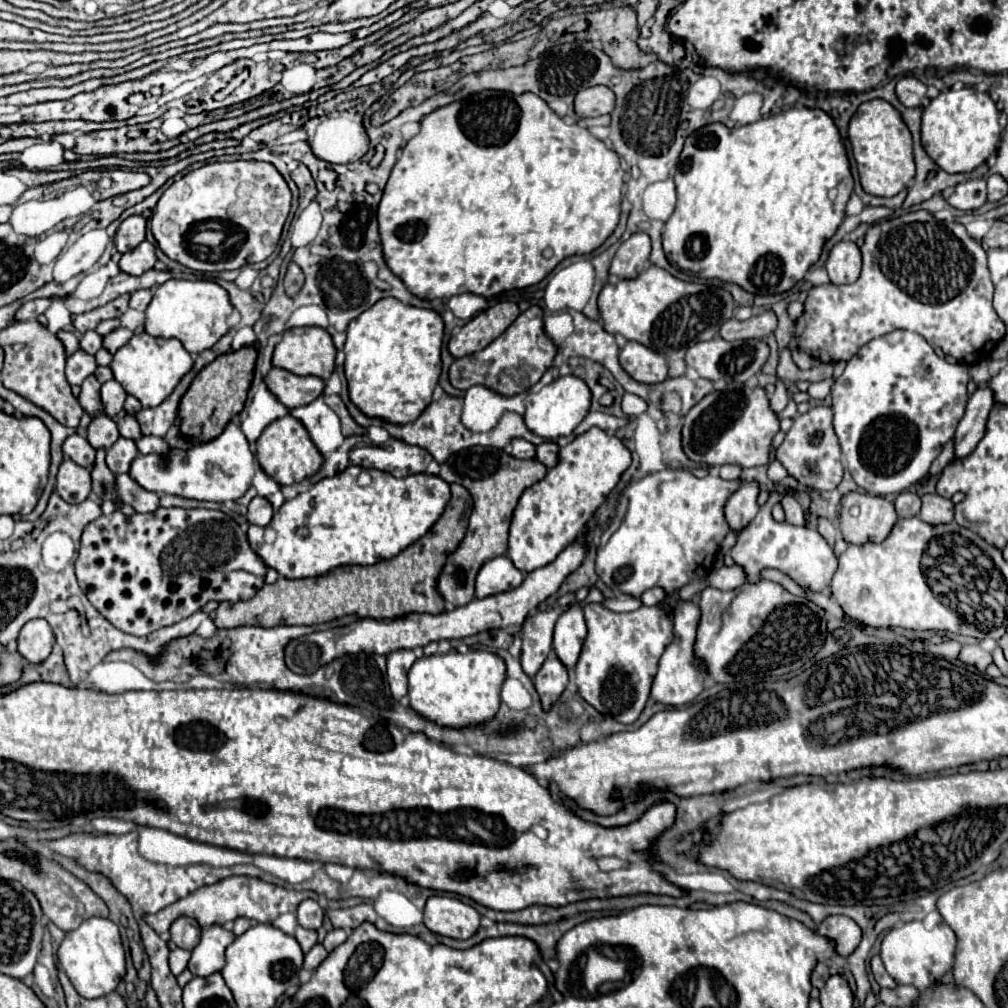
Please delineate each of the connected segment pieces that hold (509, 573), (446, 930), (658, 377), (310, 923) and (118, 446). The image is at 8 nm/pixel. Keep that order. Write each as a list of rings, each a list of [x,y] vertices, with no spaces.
[[[494,557],[482,565],[476,577],[476,597],[484,599],[490,595],[498,595],[502,591],[514,589],[522,583],[522,573],[514,567],[514,563],[506,557]]]
[[[432,895],[424,907],[424,925],[438,935],[468,939],[478,931],[480,915],[456,897]]]
[[[628,341],[624,345],[620,351],[620,365],[632,379],[640,383],[660,383],[668,377],[664,357],[636,341]]]
[[[306,899],[298,905],[298,911],[296,911],[296,917],[298,917],[298,923],[306,929],[318,929],[322,925],[322,919],[324,919],[324,909],[318,905],[318,901],[314,899]]]
[[[120,437],[106,453],[106,463],[110,467],[112,473],[128,473],[132,461],[136,459],[138,449],[136,443],[132,439],[124,439]]]

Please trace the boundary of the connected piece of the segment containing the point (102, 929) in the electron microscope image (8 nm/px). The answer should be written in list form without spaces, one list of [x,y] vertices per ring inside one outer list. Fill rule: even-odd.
[[[90,917],[82,921],[78,929],[66,933],[58,949],[58,961],[64,973],[68,975],[68,979],[72,981],[74,989],[82,997],[98,999],[98,997],[112,993],[122,981],[122,977],[126,975],[126,957],[124,957],[124,947],[122,947],[118,925],[102,917]]]

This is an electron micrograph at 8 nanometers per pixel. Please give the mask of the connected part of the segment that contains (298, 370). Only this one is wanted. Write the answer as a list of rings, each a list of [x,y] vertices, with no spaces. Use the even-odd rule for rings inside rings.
[[[322,327],[286,329],[274,349],[272,365],[288,369],[296,375],[316,375],[328,379],[334,371],[336,347]]]

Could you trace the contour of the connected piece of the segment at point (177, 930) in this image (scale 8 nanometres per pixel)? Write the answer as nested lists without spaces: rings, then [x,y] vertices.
[[[178,917],[170,927],[170,939],[178,947],[192,951],[200,941],[200,925],[190,917]]]

